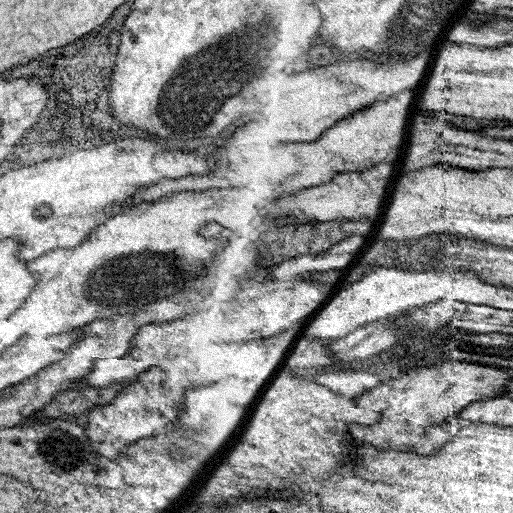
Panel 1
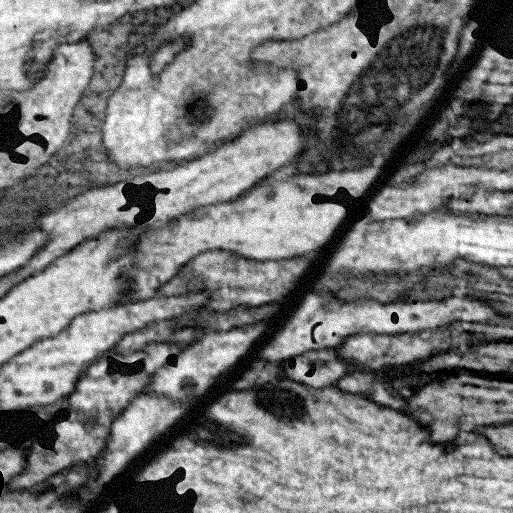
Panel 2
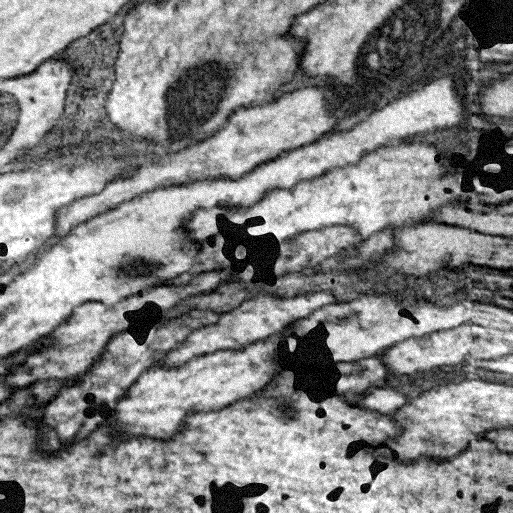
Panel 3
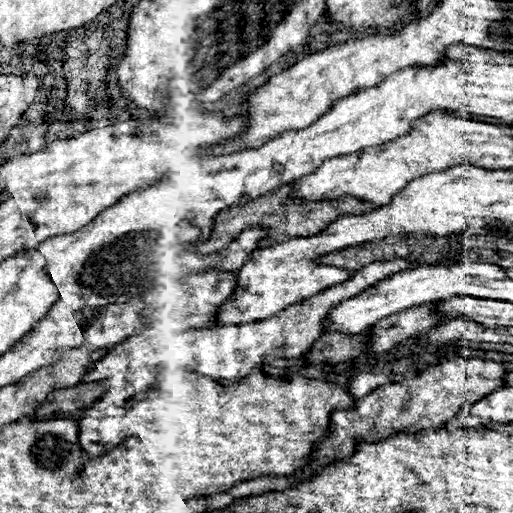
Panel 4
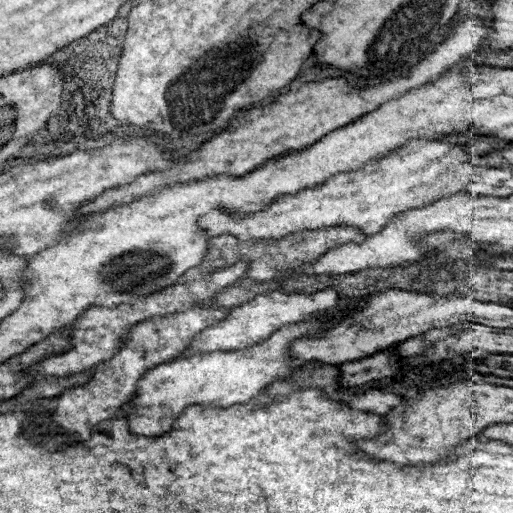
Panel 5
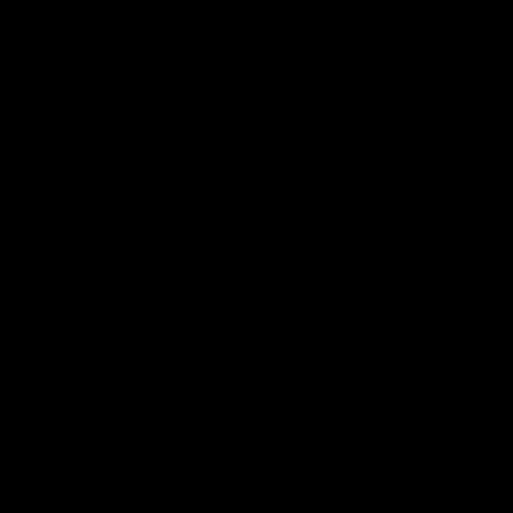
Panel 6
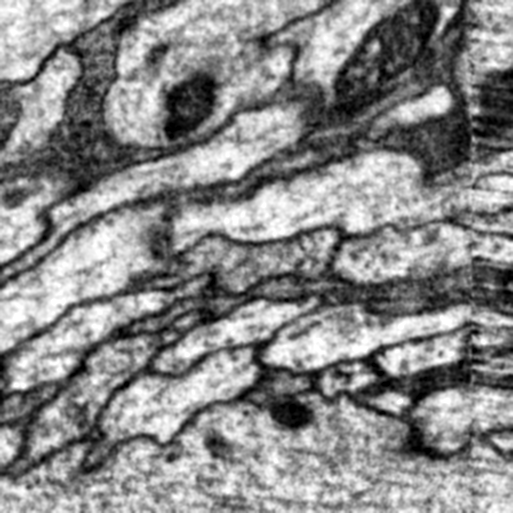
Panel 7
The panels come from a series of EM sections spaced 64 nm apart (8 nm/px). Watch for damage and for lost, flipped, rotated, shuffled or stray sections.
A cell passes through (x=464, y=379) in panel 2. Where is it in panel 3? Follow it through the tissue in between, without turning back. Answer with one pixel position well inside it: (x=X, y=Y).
(x=441, y=423)

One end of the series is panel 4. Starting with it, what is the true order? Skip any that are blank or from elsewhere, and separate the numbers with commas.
4, 1, 5, 3, 7, 2

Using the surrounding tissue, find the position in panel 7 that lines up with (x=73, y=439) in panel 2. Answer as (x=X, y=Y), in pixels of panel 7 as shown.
(x=58, y=427)

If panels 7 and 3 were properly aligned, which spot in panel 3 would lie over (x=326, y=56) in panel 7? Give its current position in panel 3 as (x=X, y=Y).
(x=326, y=56)

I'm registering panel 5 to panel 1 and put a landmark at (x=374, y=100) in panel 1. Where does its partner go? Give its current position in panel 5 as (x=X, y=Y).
(x=370, y=106)

